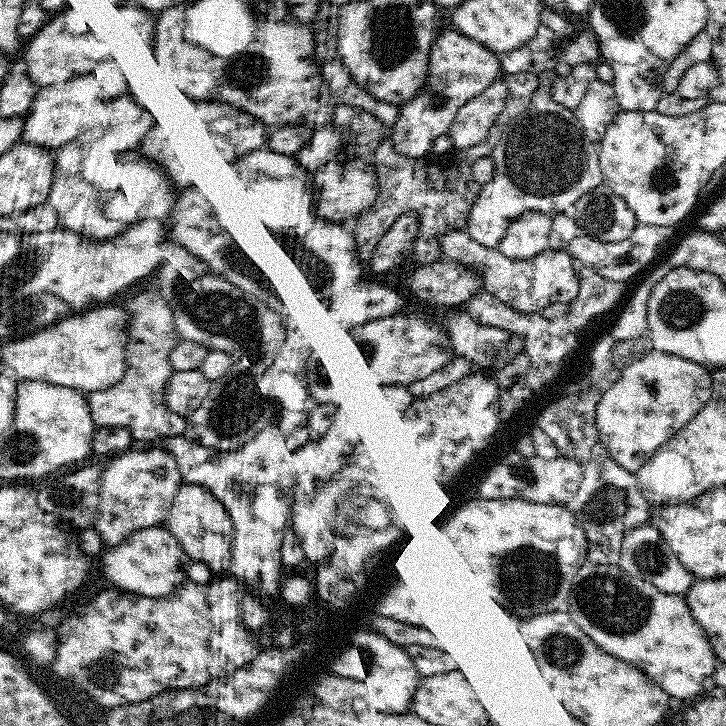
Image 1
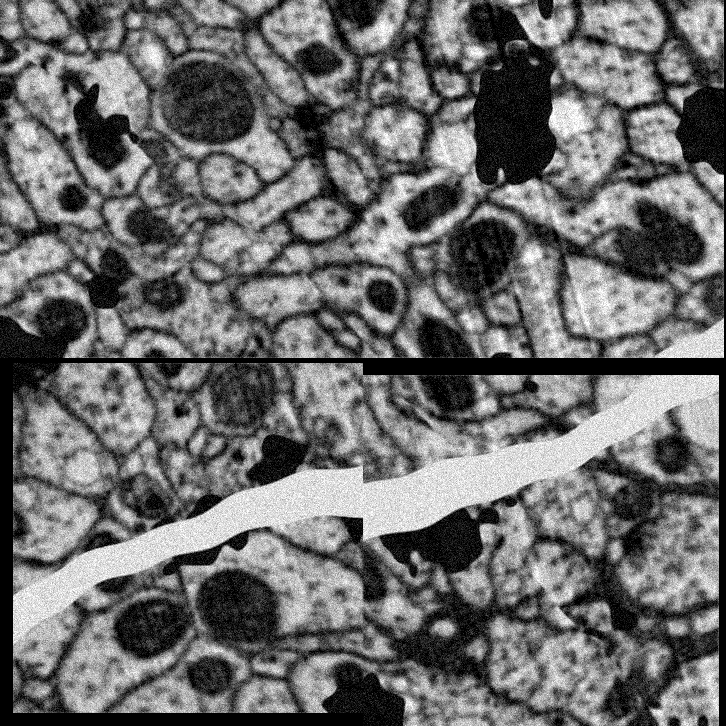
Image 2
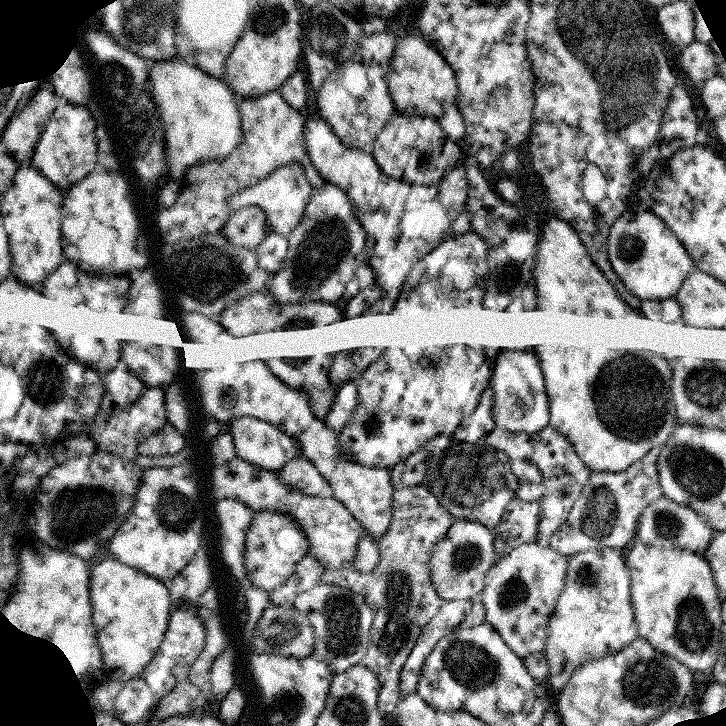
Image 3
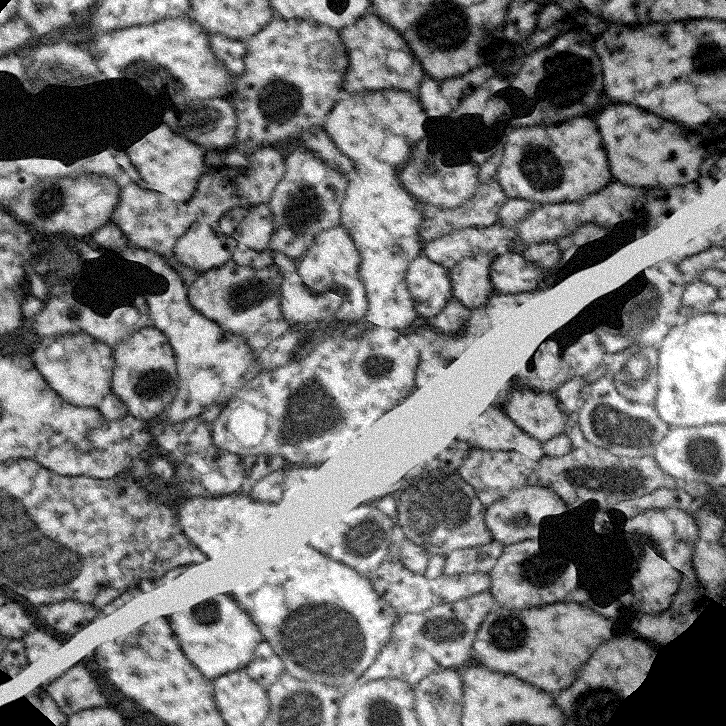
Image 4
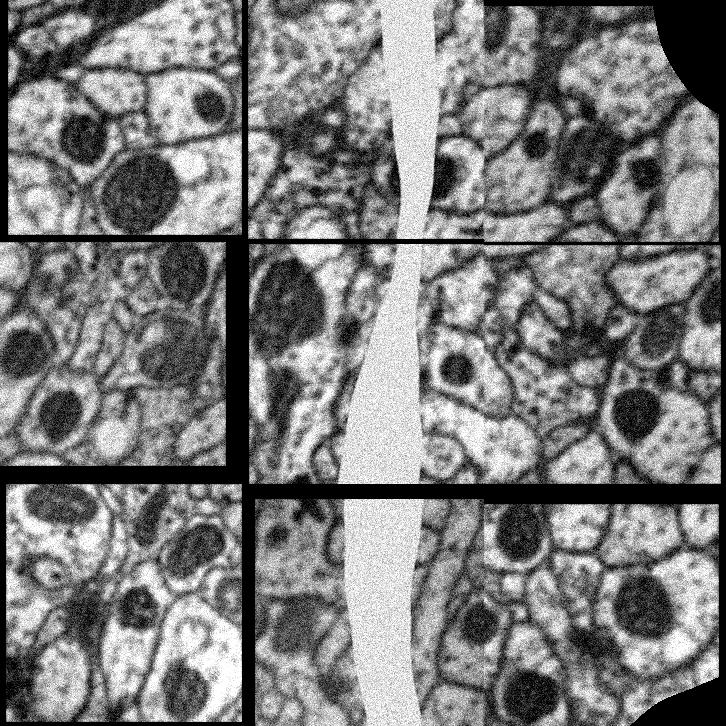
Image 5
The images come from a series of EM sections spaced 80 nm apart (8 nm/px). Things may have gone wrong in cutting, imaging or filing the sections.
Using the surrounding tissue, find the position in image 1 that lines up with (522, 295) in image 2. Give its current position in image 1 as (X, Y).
(161, 342)

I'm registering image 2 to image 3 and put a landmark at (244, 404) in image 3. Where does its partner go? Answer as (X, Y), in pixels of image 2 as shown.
(366, 227)

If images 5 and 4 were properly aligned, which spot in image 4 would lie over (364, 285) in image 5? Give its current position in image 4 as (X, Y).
(263, 363)

